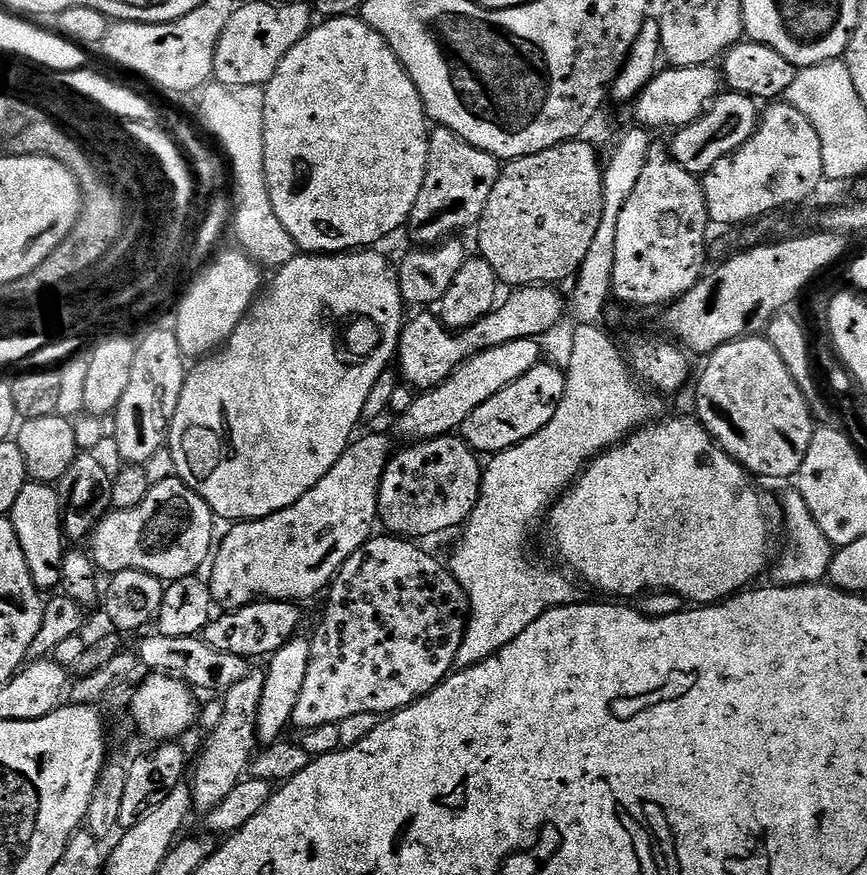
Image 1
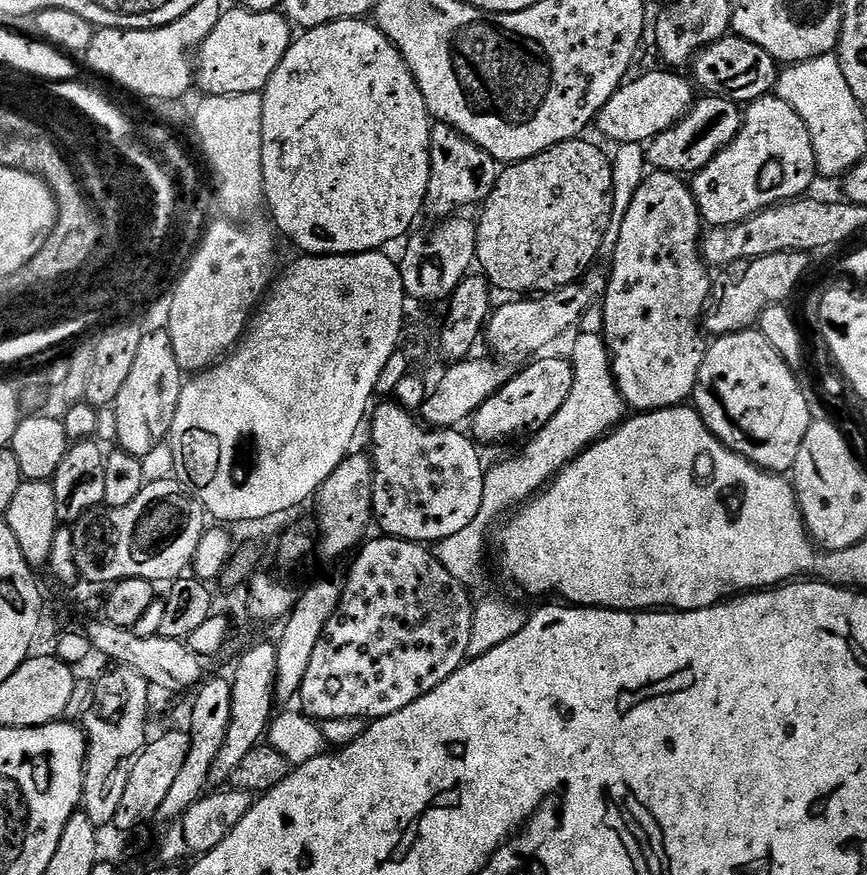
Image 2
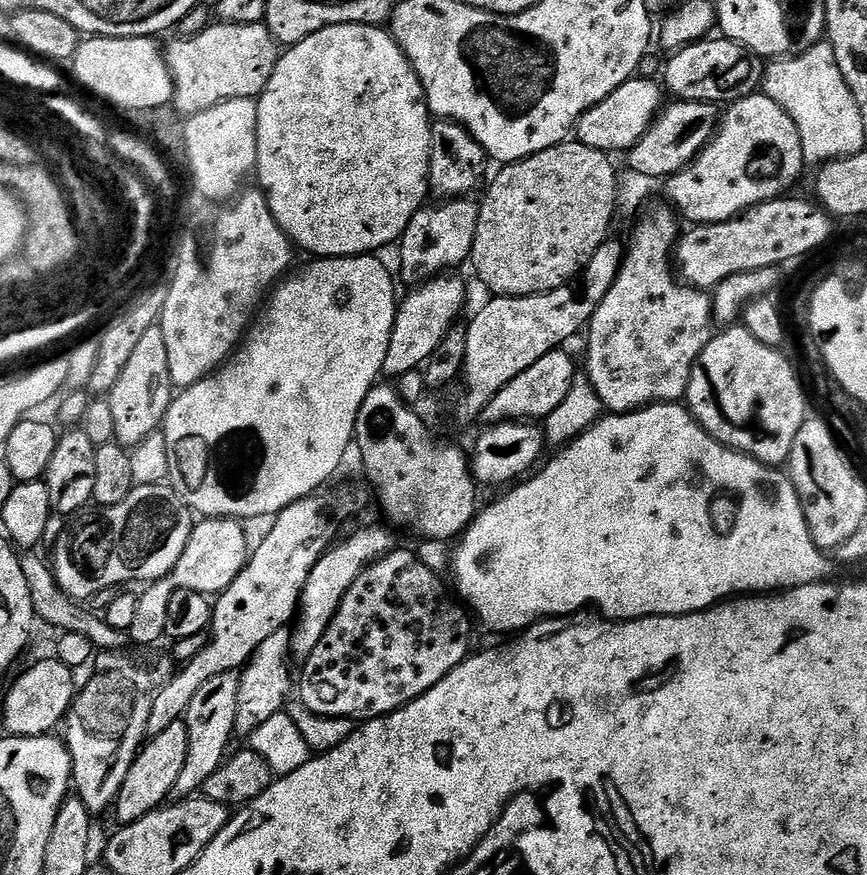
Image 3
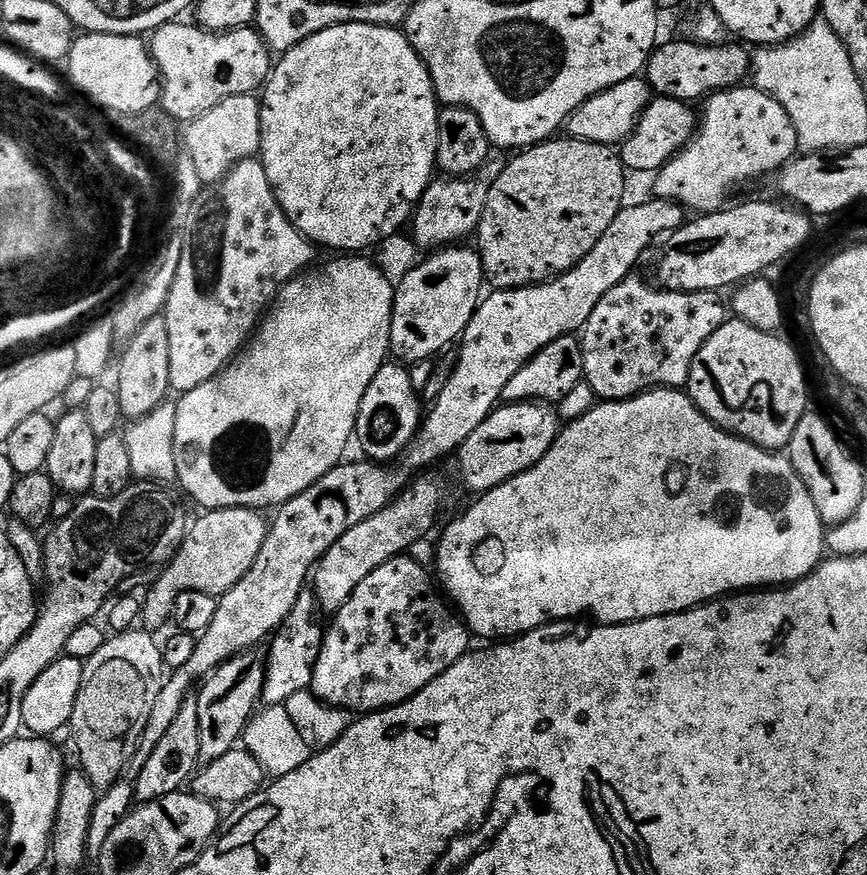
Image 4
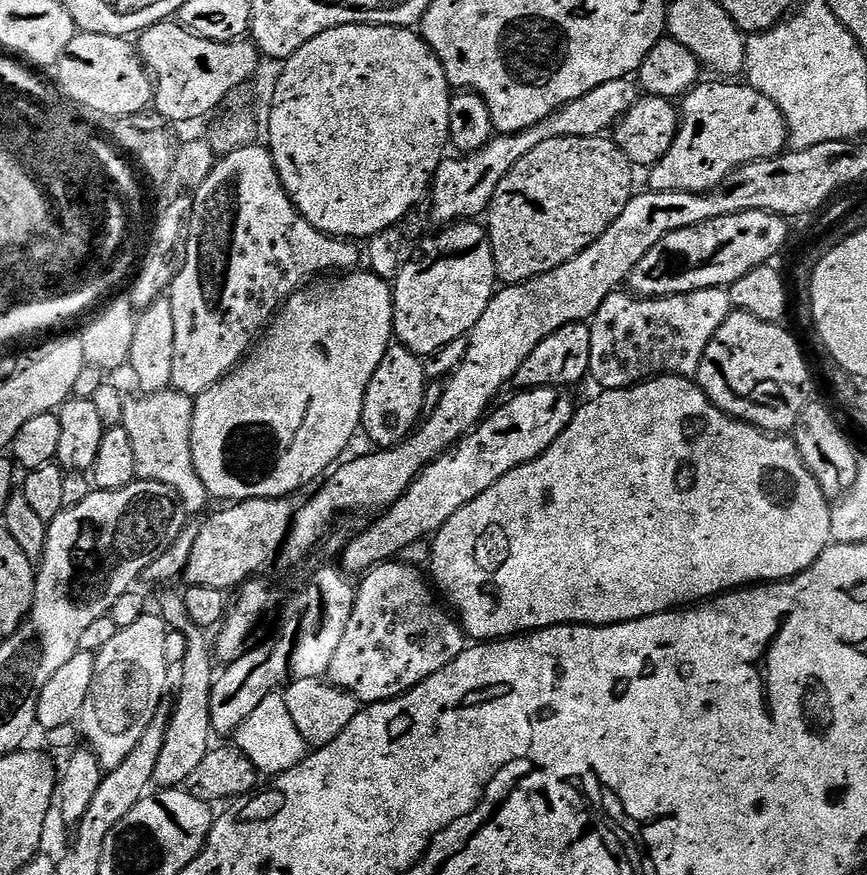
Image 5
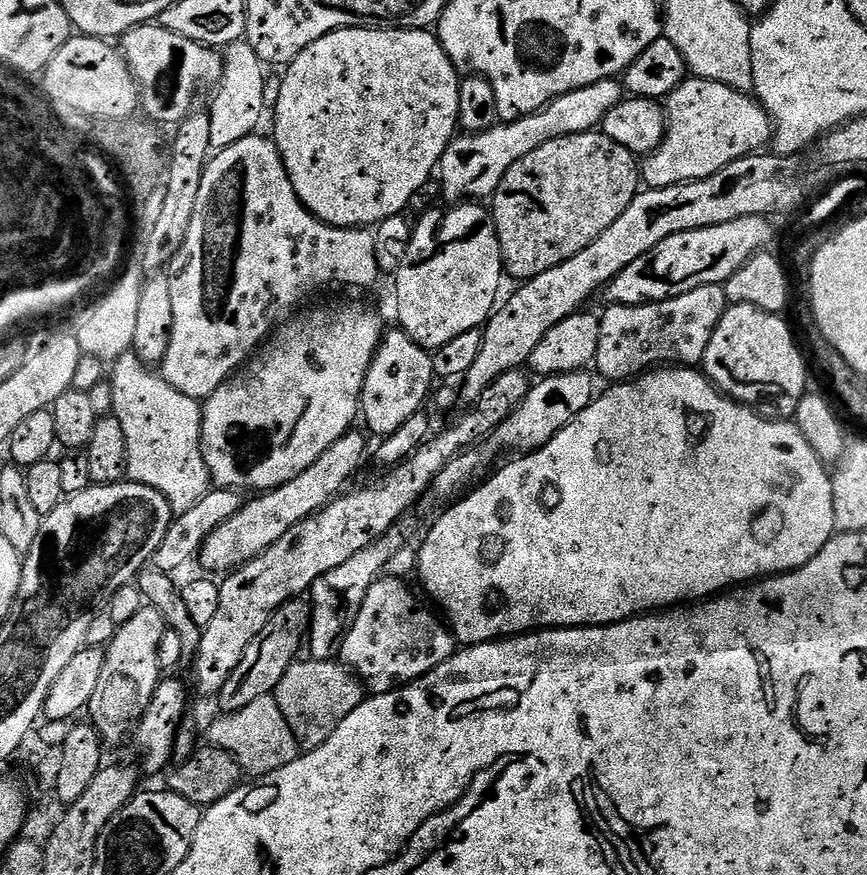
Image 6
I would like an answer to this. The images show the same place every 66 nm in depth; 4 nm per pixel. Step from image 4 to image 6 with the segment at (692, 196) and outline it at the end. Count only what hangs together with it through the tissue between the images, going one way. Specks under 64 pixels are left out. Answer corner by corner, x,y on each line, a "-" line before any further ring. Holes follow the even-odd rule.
699,78
685,79
684,92
688,92
688,104
680,108
676,120
667,120
668,131
656,149
654,159
643,161
642,180
645,185
665,188
705,180
730,166
730,162
759,153
763,149
760,147
771,141
772,121
759,100
749,93
739,92
722,82

